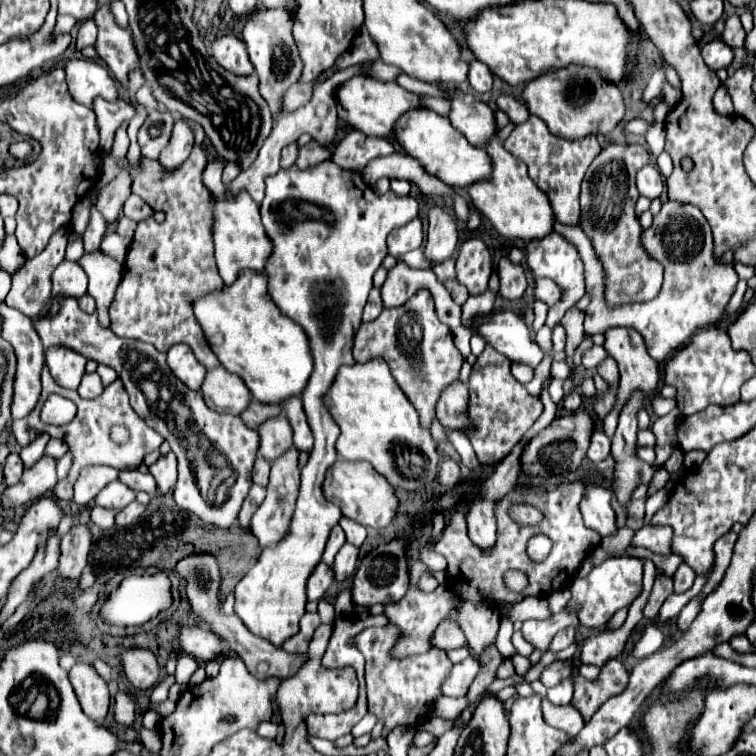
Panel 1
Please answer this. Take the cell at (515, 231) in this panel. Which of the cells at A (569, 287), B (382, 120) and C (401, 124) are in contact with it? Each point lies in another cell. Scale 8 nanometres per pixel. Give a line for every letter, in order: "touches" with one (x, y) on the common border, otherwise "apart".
A: touches (538, 237)
B: apart
C: touches (490, 169)

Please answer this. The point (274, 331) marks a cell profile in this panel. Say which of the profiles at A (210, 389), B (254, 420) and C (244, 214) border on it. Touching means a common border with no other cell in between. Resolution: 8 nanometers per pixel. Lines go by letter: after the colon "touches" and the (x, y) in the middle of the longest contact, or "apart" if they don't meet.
A: touches (238, 376)
B: touches (262, 401)
C: touches (240, 271)

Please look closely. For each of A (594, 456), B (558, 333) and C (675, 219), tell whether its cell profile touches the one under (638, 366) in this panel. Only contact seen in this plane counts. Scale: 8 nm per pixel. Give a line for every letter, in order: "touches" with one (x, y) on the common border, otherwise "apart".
A: touches (605, 432)
B: apart
C: touches (642, 338)

